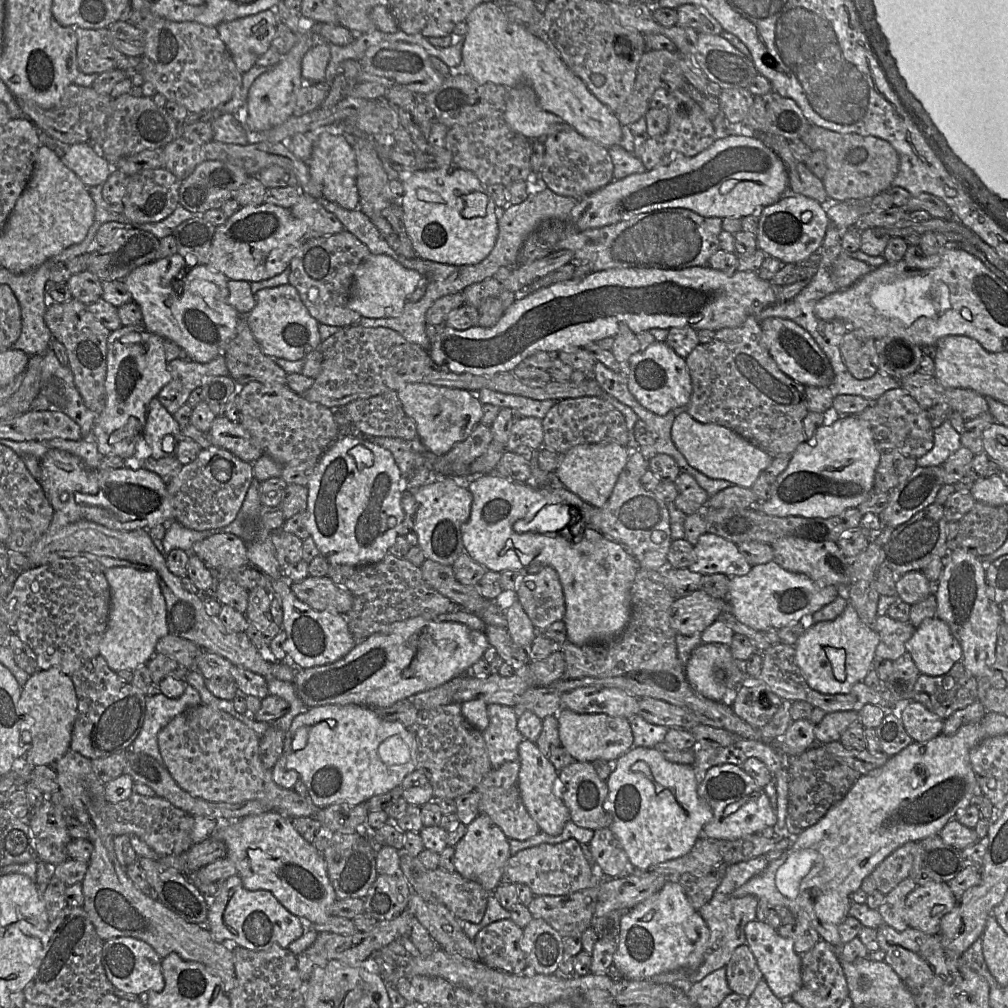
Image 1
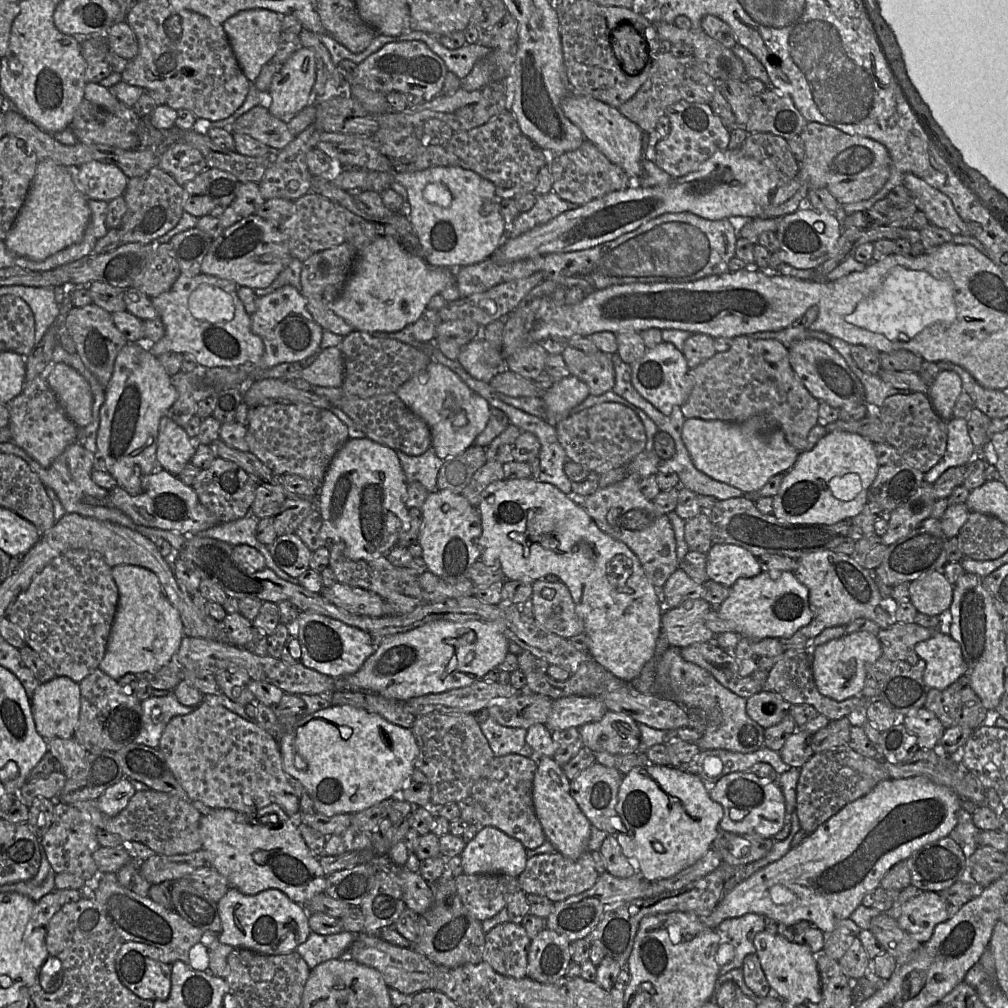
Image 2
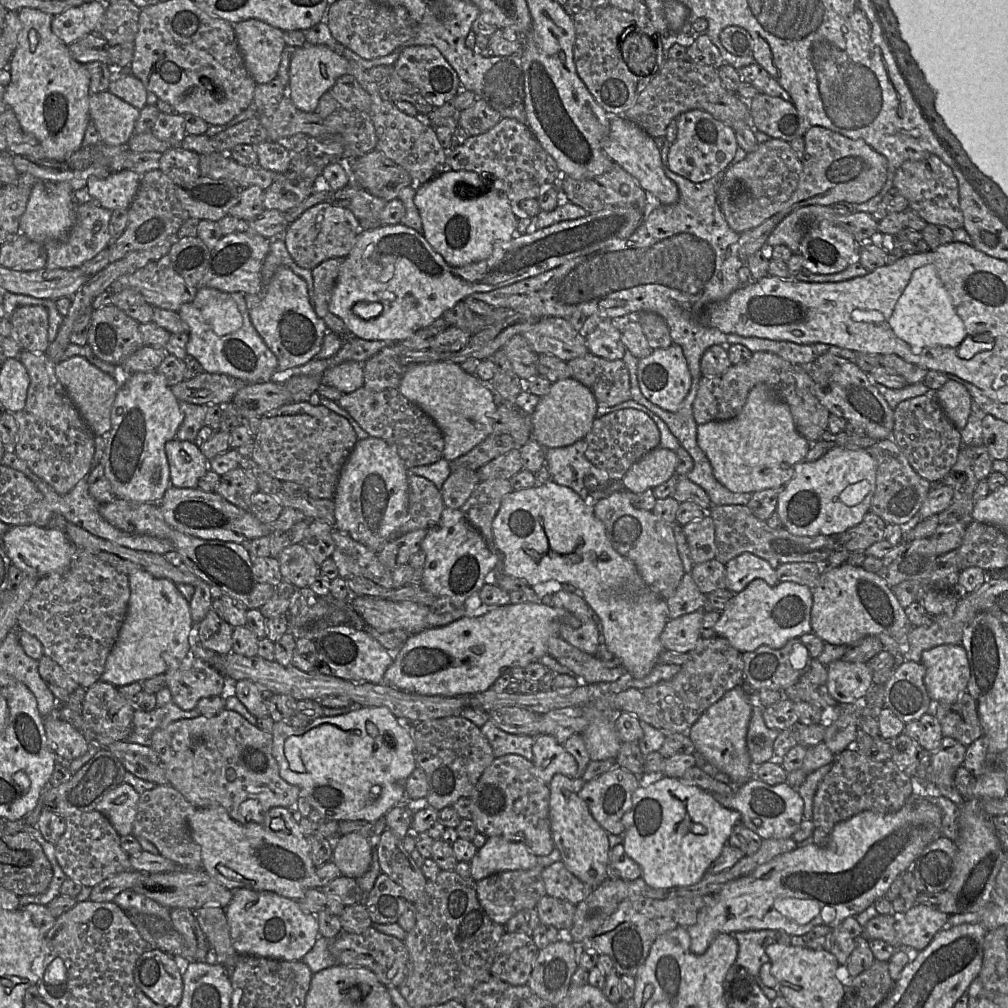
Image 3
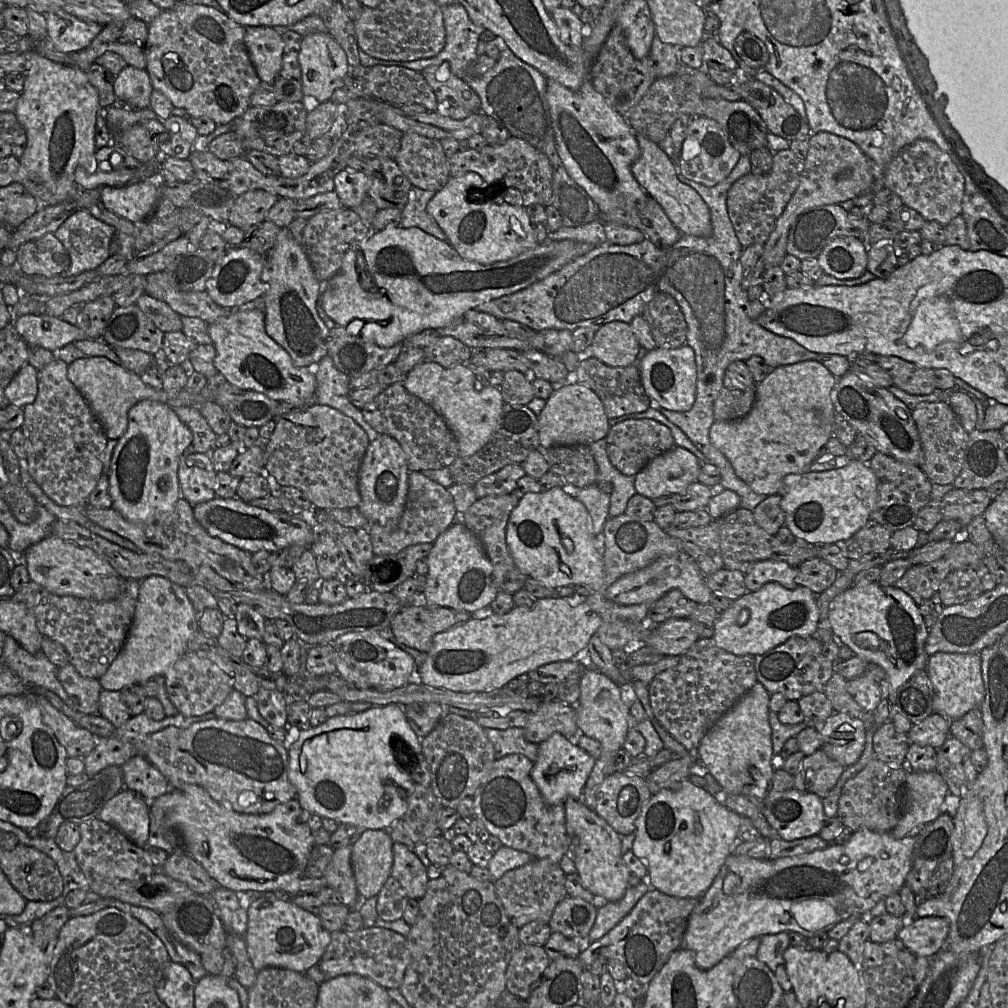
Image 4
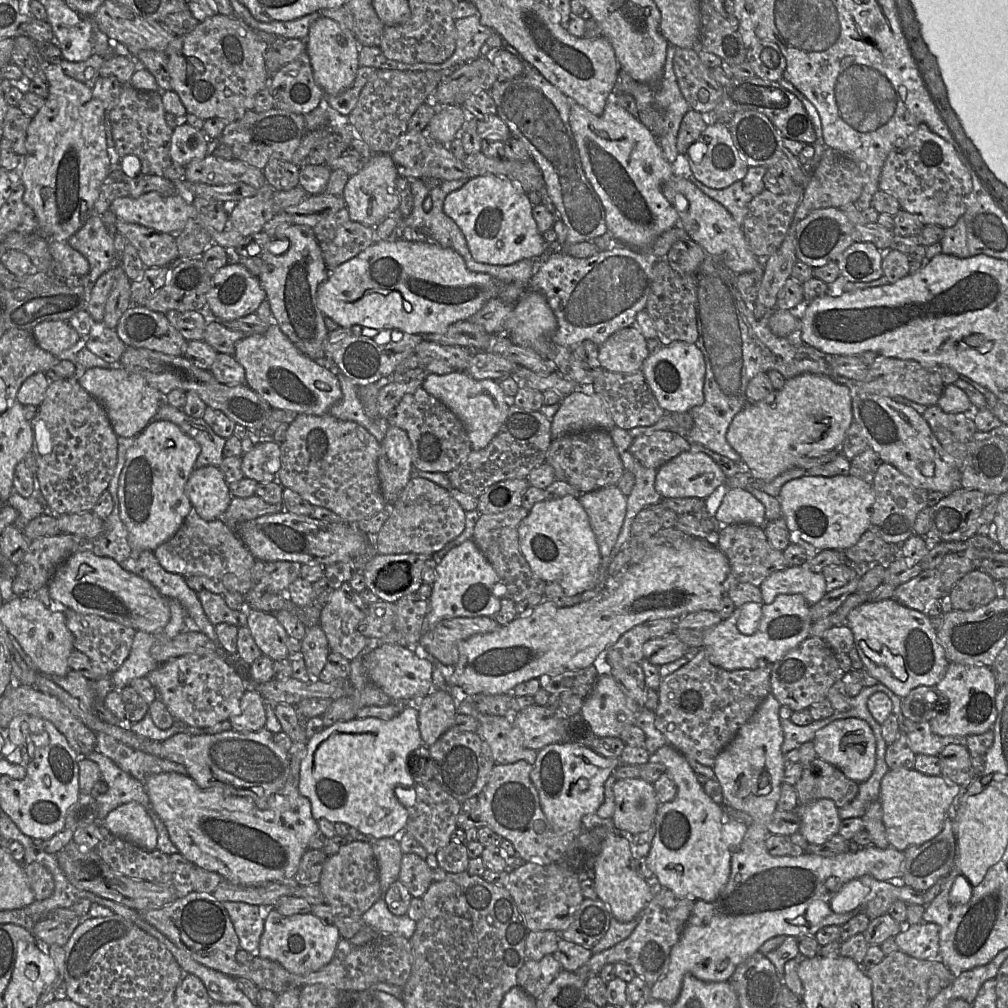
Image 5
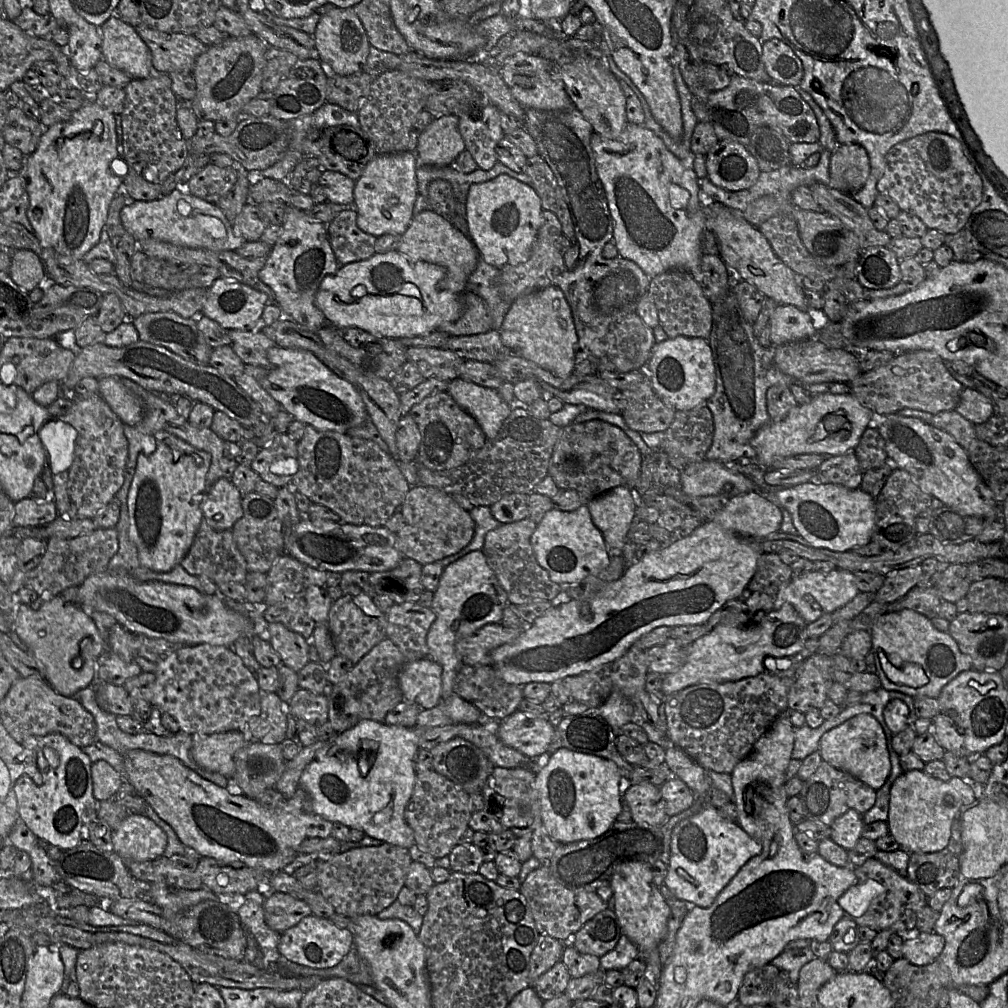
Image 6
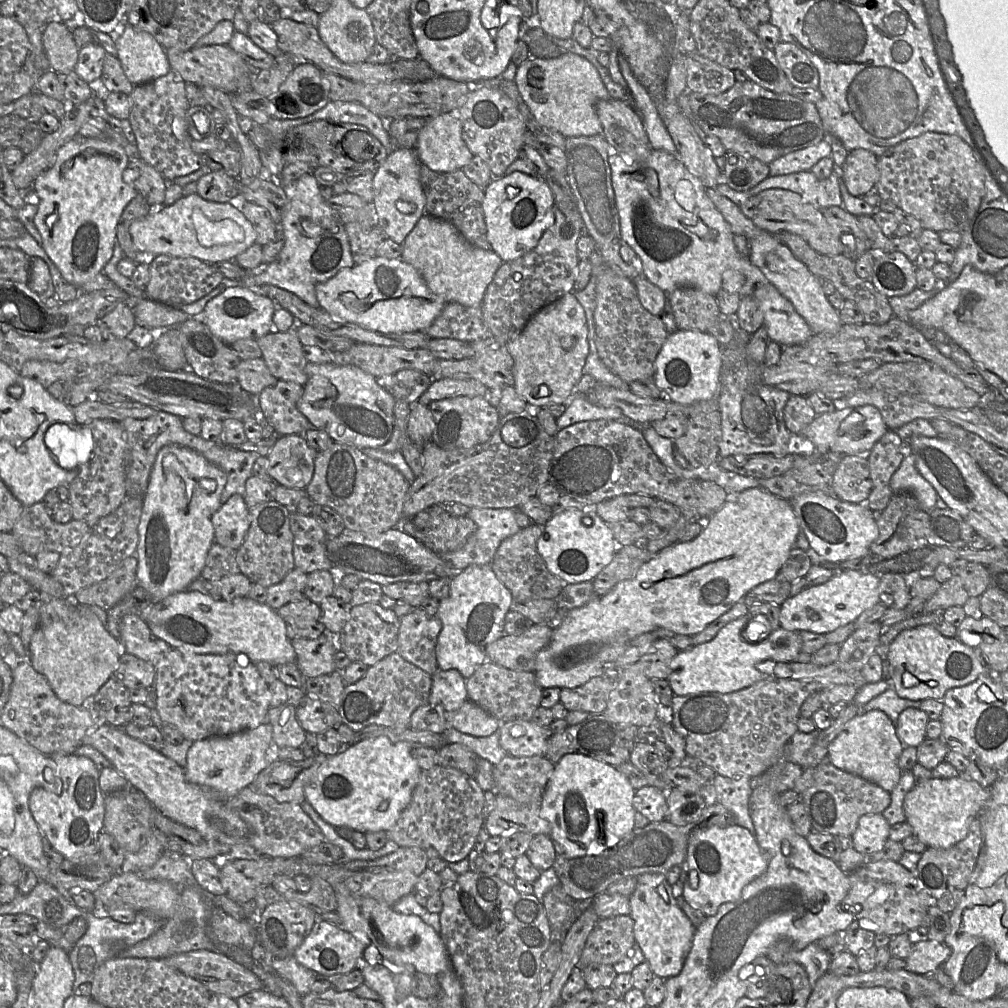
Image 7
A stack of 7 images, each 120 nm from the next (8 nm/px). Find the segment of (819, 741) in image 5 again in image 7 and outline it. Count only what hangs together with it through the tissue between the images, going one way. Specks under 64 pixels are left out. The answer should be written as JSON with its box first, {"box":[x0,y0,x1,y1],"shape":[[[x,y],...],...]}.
{"box":[827,710,904,792],"shape":[[[872,710],[860,712],[844,726],[829,745],[827,759],[838,769],[858,775],[891,792],[902,773],[899,758],[904,748],[891,719],[881,710]]]}

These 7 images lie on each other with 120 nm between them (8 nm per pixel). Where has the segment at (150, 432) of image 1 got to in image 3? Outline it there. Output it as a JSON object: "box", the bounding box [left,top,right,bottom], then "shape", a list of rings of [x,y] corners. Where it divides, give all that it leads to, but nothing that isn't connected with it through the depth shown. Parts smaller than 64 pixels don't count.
{"box":[165,437,210,488],"shape":[[[177,437],[165,444],[171,485],[178,488],[197,488],[199,479],[210,469],[200,447],[192,441]]]}

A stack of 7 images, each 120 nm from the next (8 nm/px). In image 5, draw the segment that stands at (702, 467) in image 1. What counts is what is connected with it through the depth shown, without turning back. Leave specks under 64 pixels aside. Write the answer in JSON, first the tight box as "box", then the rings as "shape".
{"box":[726,373,853,482],"shape":[[[803,373],[796,377],[787,379],[784,387],[776,392],[775,399],[773,402],[749,403],[742,411],[740,411],[733,418],[727,430],[726,439],[730,446],[741,456],[742,461],[748,466],[749,471],[752,473],[752,475],[765,482],[769,482],[777,476],[779,476],[780,474],[782,474],[783,472],[795,467],[795,463],[801,457],[804,457],[810,453],[820,453],[822,451],[840,449],[842,442],[845,438],[845,434],[852,423],[853,414],[851,390],[845,385],[836,383],[826,376],[812,373]]]}

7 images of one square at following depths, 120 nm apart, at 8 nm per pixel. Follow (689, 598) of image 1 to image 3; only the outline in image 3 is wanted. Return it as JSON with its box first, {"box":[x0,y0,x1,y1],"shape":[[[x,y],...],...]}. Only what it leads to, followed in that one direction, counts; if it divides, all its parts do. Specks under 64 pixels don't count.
{"box":[661,610,703,653],"shape":[[[698,610],[669,619],[661,633],[663,648],[680,653],[692,651],[702,638],[702,614],[703,610]]]}

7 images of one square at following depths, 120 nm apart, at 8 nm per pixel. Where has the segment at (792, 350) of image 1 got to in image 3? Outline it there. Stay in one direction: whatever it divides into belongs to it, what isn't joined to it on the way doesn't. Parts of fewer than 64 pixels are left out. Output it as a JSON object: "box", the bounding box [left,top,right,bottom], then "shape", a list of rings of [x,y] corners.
{"box":[804,354,894,440],"shape":[[[824,354],[804,366],[815,384],[815,396],[831,413],[844,418],[853,426],[863,428],[876,440],[890,438],[894,426],[894,409],[876,387],[876,382],[855,363],[832,354]]]}

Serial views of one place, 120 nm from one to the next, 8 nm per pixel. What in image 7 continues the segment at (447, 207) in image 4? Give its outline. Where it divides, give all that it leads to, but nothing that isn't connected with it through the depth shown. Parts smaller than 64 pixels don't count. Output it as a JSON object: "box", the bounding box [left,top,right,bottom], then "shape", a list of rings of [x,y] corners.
{"box":[483,172,555,263],"shape":[[[513,172],[492,180],[484,189],[483,213],[487,239],[504,263],[532,251],[543,233],[555,222],[555,201],[551,189],[540,177]]]}

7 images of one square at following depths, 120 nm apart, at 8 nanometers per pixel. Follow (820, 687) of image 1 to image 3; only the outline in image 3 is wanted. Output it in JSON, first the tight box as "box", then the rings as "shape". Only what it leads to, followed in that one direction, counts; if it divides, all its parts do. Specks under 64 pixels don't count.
{"box":[827,660,873,705],"shape":[[[836,660],[827,666],[827,689],[839,705],[861,703],[873,683],[868,663]]]}

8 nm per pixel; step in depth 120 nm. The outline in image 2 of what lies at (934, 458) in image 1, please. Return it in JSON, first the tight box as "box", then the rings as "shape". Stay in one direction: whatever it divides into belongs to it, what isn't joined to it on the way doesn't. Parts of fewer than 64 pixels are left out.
{"box":[924,418,977,484],"shape":[[[952,418],[947,421],[947,448],[943,458],[924,473],[924,480],[933,484],[949,468],[968,465],[977,455],[967,427],[965,418]]]}

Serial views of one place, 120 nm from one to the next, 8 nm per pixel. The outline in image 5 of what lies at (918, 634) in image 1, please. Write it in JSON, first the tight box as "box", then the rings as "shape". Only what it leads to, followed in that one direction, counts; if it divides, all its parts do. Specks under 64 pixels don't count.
{"box":[930,662,998,740],"shape":[[[950,662],[936,688],[935,699],[937,700],[938,712],[930,721],[932,731],[935,734],[948,740],[962,740],[968,735],[983,734],[992,729],[997,716],[995,696],[998,684],[990,667]]]}

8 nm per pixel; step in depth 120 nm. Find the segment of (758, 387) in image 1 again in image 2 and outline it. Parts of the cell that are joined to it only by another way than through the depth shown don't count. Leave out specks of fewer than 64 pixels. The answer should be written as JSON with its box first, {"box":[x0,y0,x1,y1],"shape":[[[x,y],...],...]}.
{"box":[681,336,819,452],"shape":[[[750,336],[733,338],[731,347],[716,354],[695,368],[689,369],[692,390],[681,411],[686,419],[720,420],[730,423],[757,422],[766,431],[778,428],[786,441],[798,452],[806,448],[810,430],[818,424],[819,401],[800,382],[793,371],[788,348],[776,339],[753,339]]]}

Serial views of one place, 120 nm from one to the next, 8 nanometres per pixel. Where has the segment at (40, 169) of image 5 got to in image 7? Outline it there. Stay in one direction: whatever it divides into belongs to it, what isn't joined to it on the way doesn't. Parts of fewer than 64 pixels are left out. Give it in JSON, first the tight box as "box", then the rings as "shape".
{"box":[32,136,138,287],"shape":[[[78,136],[59,149],[54,163],[33,182],[32,190],[38,198],[34,222],[41,234],[43,249],[65,280],[76,287],[103,272],[113,255],[117,225],[123,210],[138,194],[133,186],[138,174],[129,167],[128,158],[131,157],[125,149],[111,139]]]}

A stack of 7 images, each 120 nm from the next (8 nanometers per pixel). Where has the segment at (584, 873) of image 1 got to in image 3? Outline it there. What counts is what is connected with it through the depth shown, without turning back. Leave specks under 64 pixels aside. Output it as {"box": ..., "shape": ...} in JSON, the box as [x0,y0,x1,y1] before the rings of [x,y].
{"box":[542,860,594,905],"shape":[[[561,860],[545,867],[542,871],[542,879],[547,896],[573,905],[587,898],[594,889],[569,872]]]}

